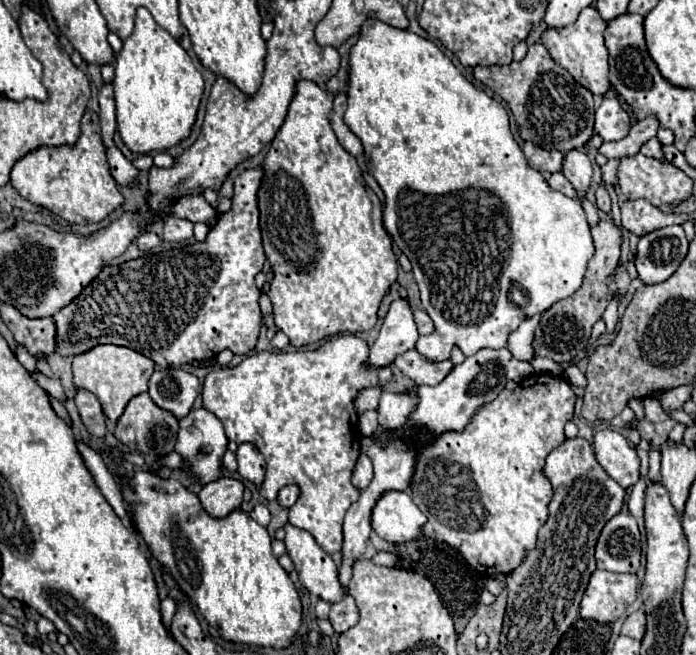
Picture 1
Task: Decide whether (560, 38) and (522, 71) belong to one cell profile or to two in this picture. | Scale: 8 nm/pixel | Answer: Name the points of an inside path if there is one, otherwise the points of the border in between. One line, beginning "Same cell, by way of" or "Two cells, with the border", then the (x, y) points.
Two cells, with the border (540, 42), (546, 46), (550, 56), (562, 68), (568, 70), (578, 84), (590, 90), (593, 95)

